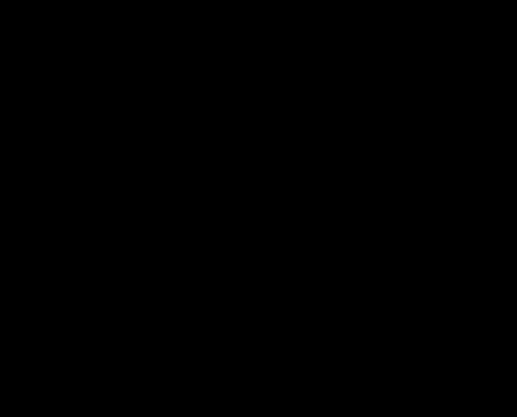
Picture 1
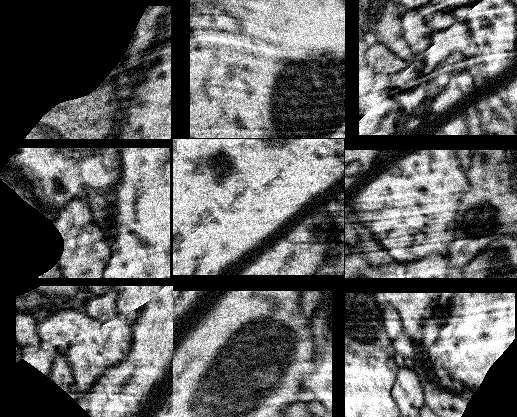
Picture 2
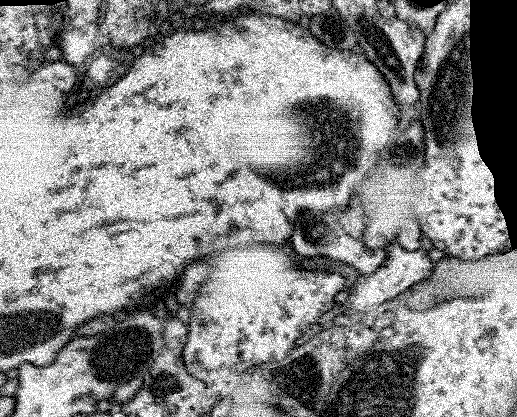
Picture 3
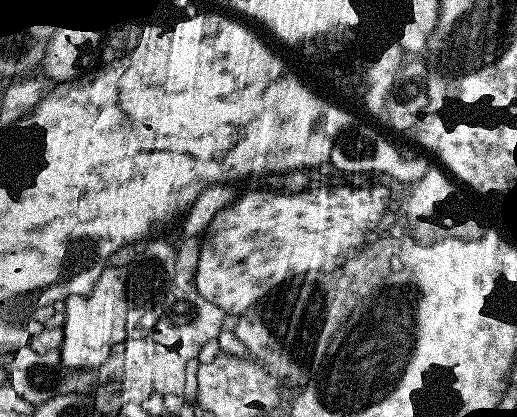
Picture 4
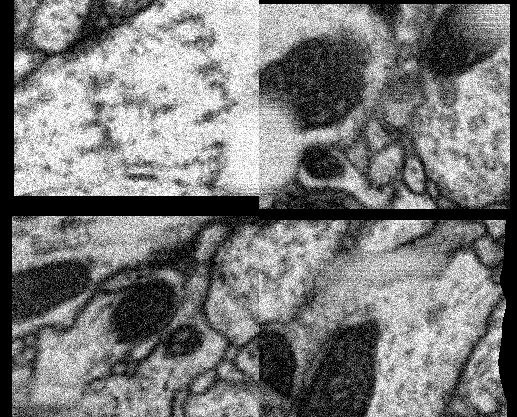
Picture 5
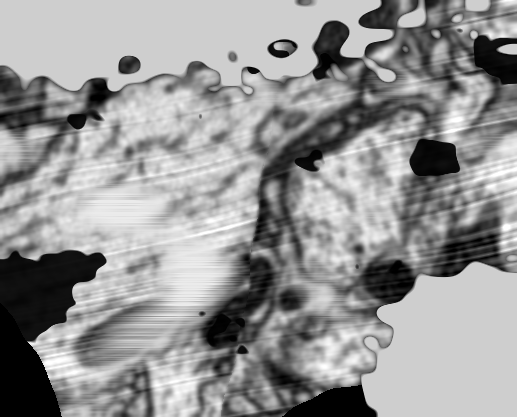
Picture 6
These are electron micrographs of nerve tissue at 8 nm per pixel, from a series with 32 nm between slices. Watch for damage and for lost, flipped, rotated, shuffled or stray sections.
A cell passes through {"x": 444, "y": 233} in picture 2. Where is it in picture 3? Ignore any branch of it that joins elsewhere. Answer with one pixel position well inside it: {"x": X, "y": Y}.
{"x": 242, "y": 320}

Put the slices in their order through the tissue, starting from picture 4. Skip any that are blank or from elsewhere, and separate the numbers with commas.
4, 5, 3, 6, 2

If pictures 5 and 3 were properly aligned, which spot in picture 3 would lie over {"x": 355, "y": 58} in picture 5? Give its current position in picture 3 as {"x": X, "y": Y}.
{"x": 359, "y": 118}

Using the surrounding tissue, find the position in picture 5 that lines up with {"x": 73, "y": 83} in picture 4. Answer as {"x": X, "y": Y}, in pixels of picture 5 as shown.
{"x": 66, "y": 54}

